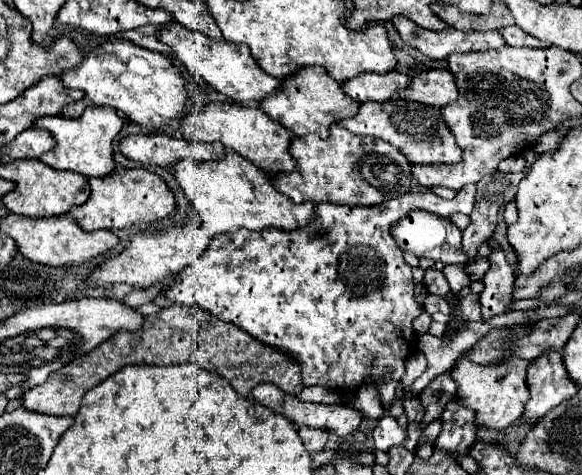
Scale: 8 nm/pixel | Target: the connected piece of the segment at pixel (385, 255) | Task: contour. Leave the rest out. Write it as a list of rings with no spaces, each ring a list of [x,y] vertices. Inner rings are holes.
[[[469,183],[465,185],[459,195],[453,199],[453,201],[447,201],[447,199],[441,199],[437,197],[435,193],[405,193],[401,197],[395,197],[395,199],[387,199],[379,205],[371,205],[371,207],[363,207],[363,205],[335,205],[335,203],[315,203],[315,211],[313,211],[313,217],[311,217],[311,223],[307,227],[299,227],[295,231],[279,231],[275,227],[265,227],[263,231],[247,231],[247,229],[239,229],[235,233],[221,233],[221,235],[215,235],[207,247],[207,251],[187,269],[183,269],[173,285],[169,285],[165,289],[165,297],[173,303],[179,303],[179,305],[195,305],[195,307],[201,307],[205,311],[209,311],[211,315],[219,317],[221,321],[227,321],[227,323],[233,323],[241,329],[245,329],[247,333],[251,333],[253,337],[257,337],[259,341],[271,345],[271,347],[277,347],[277,349],[283,349],[285,353],[289,353],[291,357],[295,357],[301,367],[303,367],[303,383],[305,385],[321,385],[321,387],[327,387],[327,389],[333,389],[333,391],[341,391],[345,387],[357,387],[361,383],[367,383],[367,381],[373,381],[377,383],[379,387],[379,393],[381,393],[381,403],[383,405],[389,405],[389,401],[393,401],[395,397],[395,391],[397,391],[397,381],[399,377],[405,373],[405,361],[407,361],[407,355],[415,351],[415,331],[413,331],[413,319],[421,313],[419,305],[413,301],[413,289],[415,289],[415,283],[413,283],[413,277],[411,277],[411,267],[405,263],[403,259],[403,253],[399,251],[399,247],[395,245],[395,241],[391,239],[391,223],[397,223],[403,215],[407,215],[411,209],[425,209],[425,211],[431,211],[431,213],[437,213],[437,215],[453,215],[453,213],[463,213],[463,215],[471,215],[473,211],[473,205],[475,205],[475,193],[477,193],[477,185],[475,183]],[[315,229],[325,229],[327,233],[321,235],[321,237],[313,237],[313,231]],[[383,371],[391,371],[393,373],[393,379],[387,383],[387,385],[381,385],[381,375]]]

